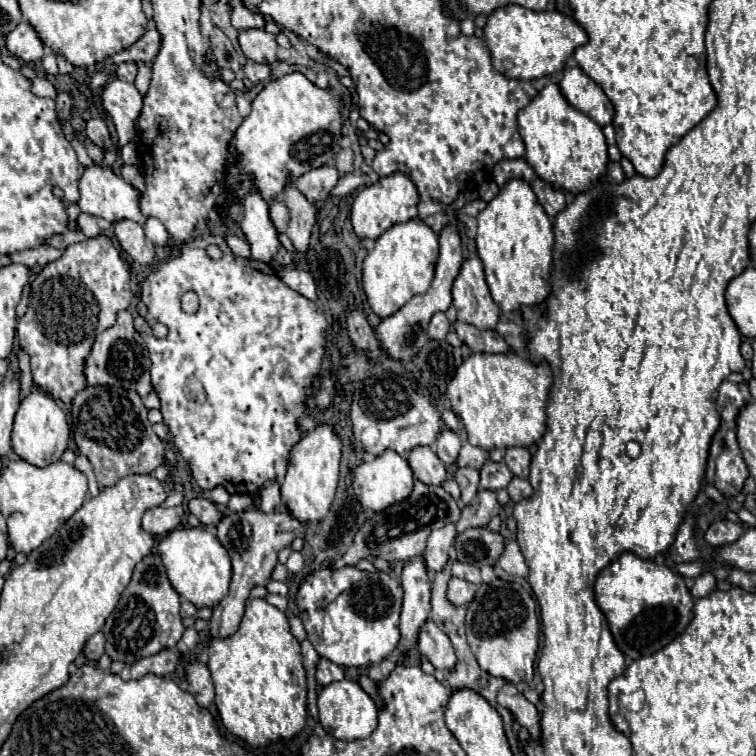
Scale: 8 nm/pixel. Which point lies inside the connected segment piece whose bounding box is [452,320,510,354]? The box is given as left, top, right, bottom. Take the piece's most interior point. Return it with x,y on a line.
477,340

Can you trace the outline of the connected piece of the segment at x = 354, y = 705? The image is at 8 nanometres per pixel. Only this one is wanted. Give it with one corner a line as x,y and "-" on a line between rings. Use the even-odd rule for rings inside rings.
338,680
328,686
324,686
318,694
318,718
322,728
338,738
338,740
358,740
358,738
368,738
372,730
378,724
378,708
374,700
360,688
358,682
352,680

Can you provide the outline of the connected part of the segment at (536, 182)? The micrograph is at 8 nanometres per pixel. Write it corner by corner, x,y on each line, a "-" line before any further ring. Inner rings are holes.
534,178
532,180
532,190
538,196
540,204
544,206
544,210
546,210
546,214
550,218
554,218
560,210
564,210
566,202
568,202
566,200
566,194
562,190
556,190
552,184
544,182
542,178

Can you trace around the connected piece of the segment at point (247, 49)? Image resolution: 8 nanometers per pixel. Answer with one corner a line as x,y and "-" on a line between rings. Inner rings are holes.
242,30
238,36
240,48
248,60
260,64
274,64
276,58
276,36
268,34
266,30

